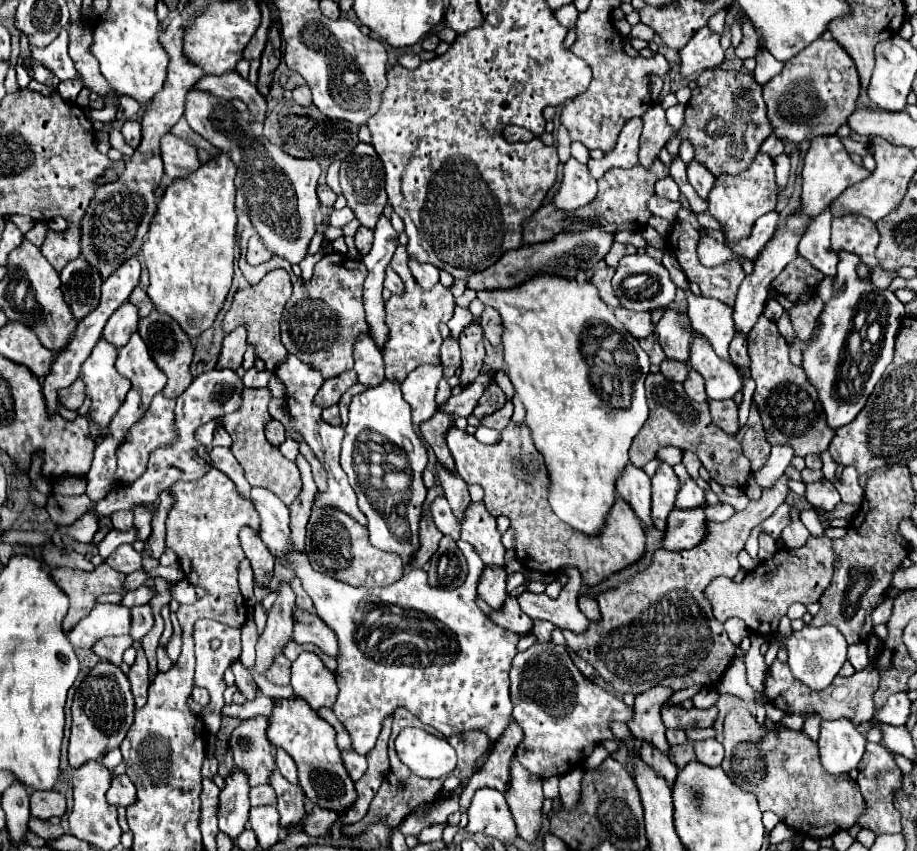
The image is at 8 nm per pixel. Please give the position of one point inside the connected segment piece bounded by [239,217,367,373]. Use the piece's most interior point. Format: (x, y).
(321, 320)

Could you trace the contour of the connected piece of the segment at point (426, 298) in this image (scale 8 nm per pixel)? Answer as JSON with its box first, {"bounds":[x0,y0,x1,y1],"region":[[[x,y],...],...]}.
{"bounds":[383,245,455,381],"region":[[[403,245],[397,247],[391,267],[393,271],[403,279],[405,291],[401,295],[391,295],[389,301],[385,301],[385,313],[387,313],[387,323],[389,323],[389,341],[383,351],[385,359],[385,375],[391,381],[403,381],[413,369],[421,365],[441,365],[439,359],[439,347],[443,343],[443,337],[439,333],[439,325],[447,323],[453,317],[453,305],[455,299],[447,287],[437,283],[433,289],[423,289],[417,285],[413,279],[409,267],[407,267],[407,249]]]}

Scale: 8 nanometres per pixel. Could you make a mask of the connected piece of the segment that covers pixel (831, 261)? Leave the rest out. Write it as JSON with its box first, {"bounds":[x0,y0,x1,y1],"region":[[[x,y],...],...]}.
{"bounds":[797,209,837,277],"region":[[[825,209],[825,213],[821,213],[811,223],[811,227],[801,237],[797,251],[803,259],[807,259],[823,275],[829,275],[829,277],[835,275],[837,253],[831,247],[831,215],[829,215],[829,209]]]}

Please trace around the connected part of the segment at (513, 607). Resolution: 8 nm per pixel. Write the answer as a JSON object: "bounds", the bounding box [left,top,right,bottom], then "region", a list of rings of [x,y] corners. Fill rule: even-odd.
{"bounds":[489,595,533,635],"region":[[[511,595],[505,599],[505,603],[499,609],[491,609],[489,619],[495,625],[509,629],[517,635],[525,635],[533,627],[533,621],[527,615],[521,615],[521,609],[517,607],[517,599],[511,597]]]}

